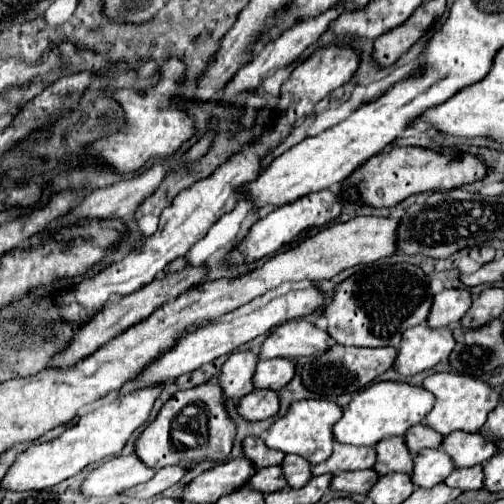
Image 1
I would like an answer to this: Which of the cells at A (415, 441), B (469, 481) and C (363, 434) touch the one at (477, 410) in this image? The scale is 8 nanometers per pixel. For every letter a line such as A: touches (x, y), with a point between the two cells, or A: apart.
A: touches (433, 430)
B: apart
C: touches (431, 395)

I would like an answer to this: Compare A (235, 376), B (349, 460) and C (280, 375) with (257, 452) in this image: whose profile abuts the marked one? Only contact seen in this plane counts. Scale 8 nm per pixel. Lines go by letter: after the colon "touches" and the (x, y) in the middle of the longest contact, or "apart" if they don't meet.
A: apart
B: apart
C: apart

